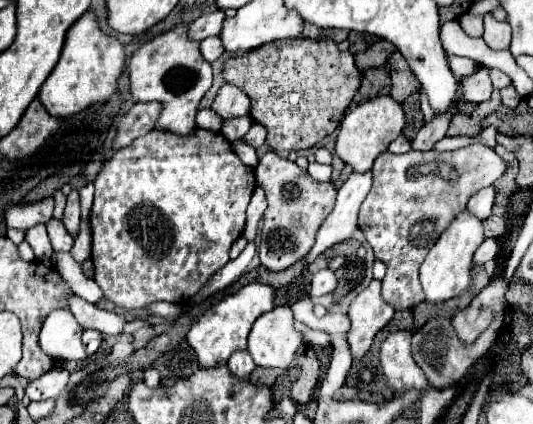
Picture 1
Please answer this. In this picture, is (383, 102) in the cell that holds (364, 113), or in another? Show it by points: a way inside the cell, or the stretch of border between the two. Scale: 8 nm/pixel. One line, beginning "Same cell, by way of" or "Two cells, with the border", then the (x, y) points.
Same cell, by way of (373, 109)

